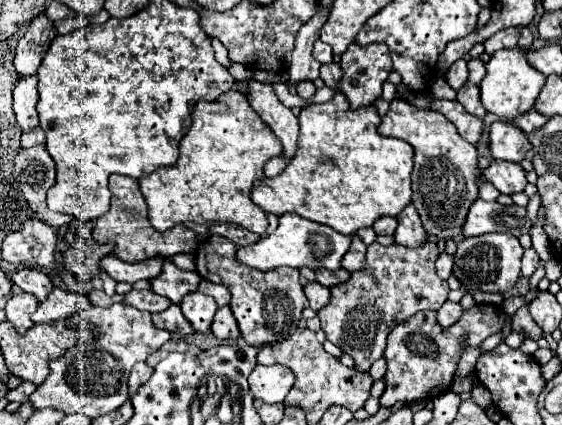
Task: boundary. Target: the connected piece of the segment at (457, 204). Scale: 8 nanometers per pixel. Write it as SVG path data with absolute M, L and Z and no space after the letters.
M395 98L391 102L389 112L383 116L379 124L381 136L401 138L415 148L415 168L411 172L411 188L413 188L413 204L421 216L423 228L427 234L439 238L461 240L461 226L469 212L469 204L477 200L477 148L461 136L457 136L457 128L449 122L441 112L431 112L425 108L415 108L407 100Z

